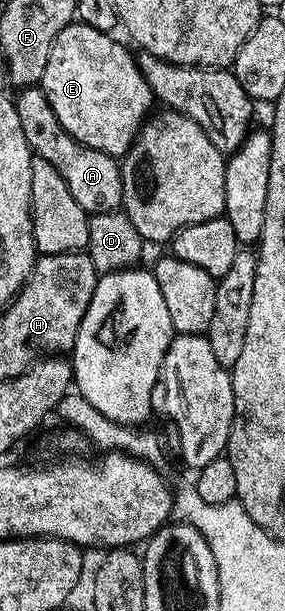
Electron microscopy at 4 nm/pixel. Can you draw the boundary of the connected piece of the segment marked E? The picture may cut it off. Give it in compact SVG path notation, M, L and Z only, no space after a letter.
M82 22L65 26L65 30L61 30L61 34L57 34L53 42L53 50L49 50L49 62L45 62L41 87L49 106L55 111L61 126L65 126L69 135L93 150L101 150L110 156L122 158L131 149L144 120L152 115L151 104L156 103L156 98L151 92L149 82L145 82L141 74L136 53L131 53L132 49L126 43L118 44L115 38L114 35Z

